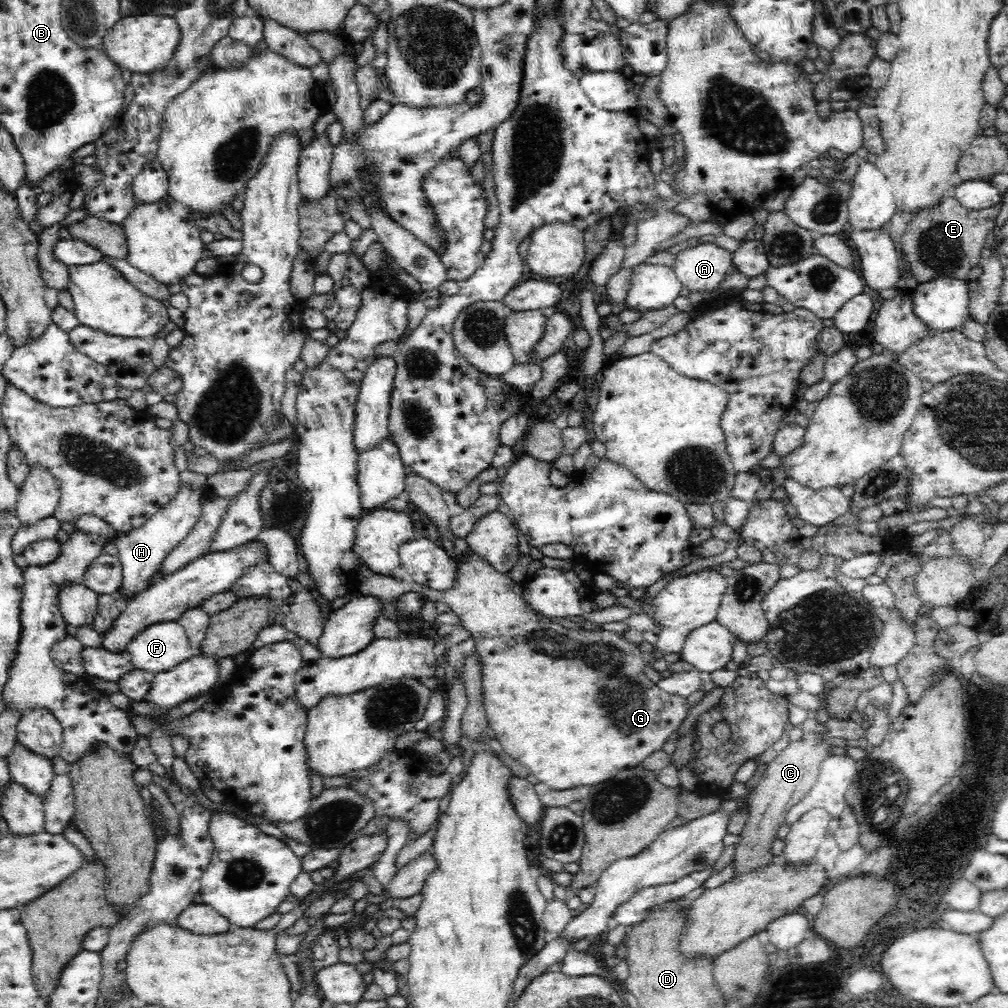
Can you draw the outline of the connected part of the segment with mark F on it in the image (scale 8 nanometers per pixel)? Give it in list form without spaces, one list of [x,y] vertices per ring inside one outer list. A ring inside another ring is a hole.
[[[177,621],[158,622],[140,631],[125,650],[135,669],[164,673],[200,654],[190,646],[185,628]]]

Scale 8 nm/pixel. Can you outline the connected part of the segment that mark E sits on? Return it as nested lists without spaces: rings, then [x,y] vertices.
[[[953,195],[944,198],[938,206],[914,213],[901,236],[901,247],[917,282],[946,276],[968,280],[970,271],[982,264],[986,236],[993,231],[1001,208],[1002,205],[995,205],[983,210],[967,210]]]

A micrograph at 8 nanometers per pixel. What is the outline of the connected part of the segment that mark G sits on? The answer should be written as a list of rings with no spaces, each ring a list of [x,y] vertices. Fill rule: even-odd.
[[[416,536],[414,540],[404,542],[399,549],[401,566],[406,569],[414,582],[424,586],[427,592],[436,594],[435,599],[441,603],[446,603],[452,611],[461,619],[461,625],[465,628],[476,648],[474,652],[480,657],[480,667],[483,681],[482,701],[484,701],[485,713],[488,717],[489,726],[496,735],[498,746],[506,754],[509,754],[514,760],[522,762],[538,780],[542,780],[548,788],[552,790],[568,790],[577,786],[594,786],[612,778],[620,770],[634,768],[648,758],[654,751],[662,748],[664,743],[672,736],[672,733],[678,730],[681,722],[688,714],[689,706],[686,703],[686,697],[672,695],[660,689],[656,682],[651,682],[644,673],[645,663],[642,658],[642,649],[637,644],[628,642],[620,634],[608,630],[569,630],[559,623],[552,622],[547,618],[538,618],[537,613],[530,608],[528,603],[522,597],[522,584],[512,581],[506,574],[497,572],[482,557],[473,554],[468,550],[466,556],[460,560],[455,560],[451,552],[446,552],[444,548],[438,547],[430,539]],[[508,640],[516,640],[513,647],[508,646]]]

